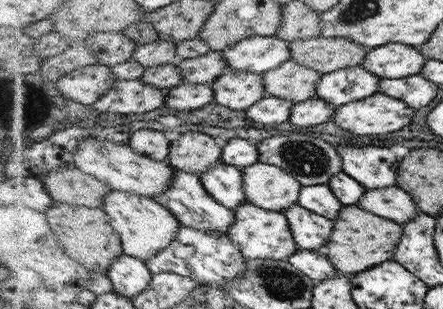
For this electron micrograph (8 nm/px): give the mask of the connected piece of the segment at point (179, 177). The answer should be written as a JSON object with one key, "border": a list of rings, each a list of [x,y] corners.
{"border":[[[174,167],[174,170],[176,171],[176,183],[163,195],[157,197],[157,200],[167,209],[173,210],[182,225],[203,231],[219,231],[219,233],[229,235],[237,221],[236,210],[229,209],[229,206],[217,201],[217,198],[213,197],[212,193],[209,193],[209,190],[205,187],[200,174],[189,173],[178,167]]]}

